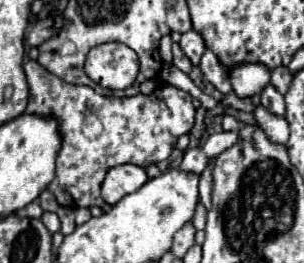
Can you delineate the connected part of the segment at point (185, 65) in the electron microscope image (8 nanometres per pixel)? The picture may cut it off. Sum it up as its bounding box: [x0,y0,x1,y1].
[173,43,193,73]

